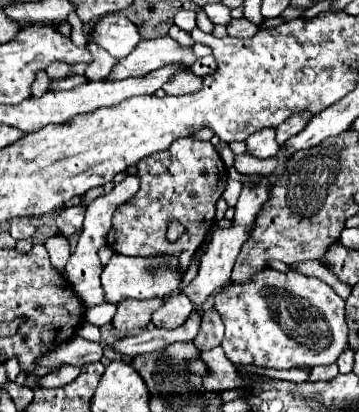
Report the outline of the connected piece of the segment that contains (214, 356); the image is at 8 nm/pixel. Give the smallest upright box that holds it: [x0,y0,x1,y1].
[200,347,244,391]

